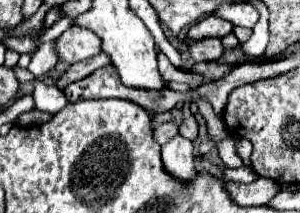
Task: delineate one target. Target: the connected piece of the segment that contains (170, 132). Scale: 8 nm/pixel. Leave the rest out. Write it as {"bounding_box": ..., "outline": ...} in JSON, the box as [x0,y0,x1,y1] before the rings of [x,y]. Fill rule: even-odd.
{"bounding_box":[153,121,179,145],"outline":[[[169,121],[169,123],[161,123],[161,125],[157,125],[157,127],[153,129],[153,139],[155,139],[159,145],[163,145],[163,143],[169,141],[171,137],[175,137],[177,133],[179,133],[177,123]]]}

